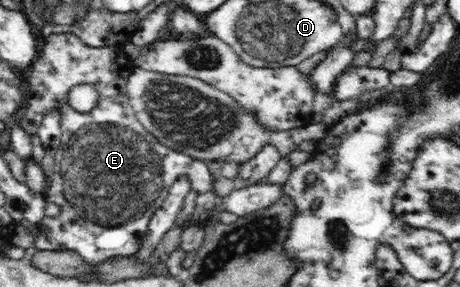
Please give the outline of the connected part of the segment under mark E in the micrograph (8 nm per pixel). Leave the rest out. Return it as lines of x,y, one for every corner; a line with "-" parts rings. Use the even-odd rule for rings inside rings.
74,33
52,34
45,37
40,56
33,62
28,72
28,102
22,114
19,126
31,135
32,158
38,163
43,162
44,147
39,141
38,130
43,116
51,106
59,106
62,112
62,136
53,159
53,175
51,186
44,190
46,200
62,207
60,216
46,216
40,234
36,236
37,250
72,250
89,265
99,265
111,257
136,255
144,246
148,224
153,212
164,202
164,197
172,188
172,182
182,174
191,180
191,189
204,193
212,189
214,178
208,167
192,156
178,154
176,151
161,144
138,120
130,106
127,95
128,76
136,65
133,58
126,55
122,46
112,45
104,48
92,48
80,40
-
76,86
94,88
97,92
96,104
90,112
78,112
70,105
68,96

